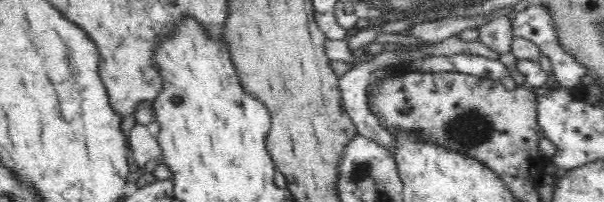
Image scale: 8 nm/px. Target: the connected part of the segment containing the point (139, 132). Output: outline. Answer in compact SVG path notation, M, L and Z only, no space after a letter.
M136 124L134 128L130 131L129 134L129 150L130 160L131 162L135 162L140 168L144 167L146 163L150 163L150 161L154 159L160 159L160 164L164 164L162 160L163 151L162 148L158 145L158 138L153 137L152 133L148 131L148 127L146 125Z

